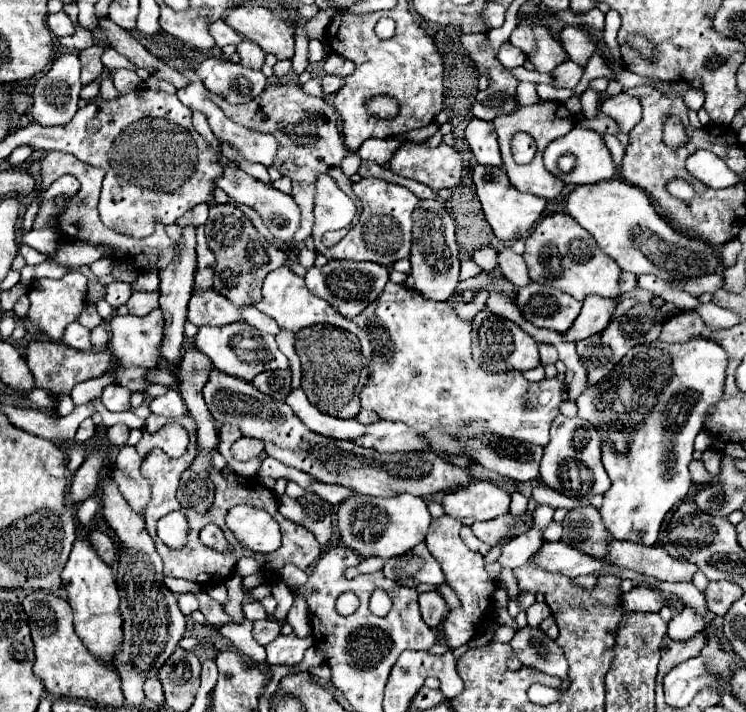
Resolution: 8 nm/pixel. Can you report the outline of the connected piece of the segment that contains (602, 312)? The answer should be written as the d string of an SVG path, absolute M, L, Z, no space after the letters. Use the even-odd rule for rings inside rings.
M597 295L587 297L583 301L583 309L579 317L573 321L573 327L569 329L569 333L563 335L563 339L579 341L603 331L611 321L613 309L615 309L615 299L603 299Z

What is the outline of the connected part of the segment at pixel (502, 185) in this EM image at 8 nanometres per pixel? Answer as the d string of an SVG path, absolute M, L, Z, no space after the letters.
M477 165L473 169L473 183L475 183L477 197L479 197L481 205L483 205L483 213L487 217L487 223L491 225L495 237L501 239L501 241L513 241L513 239L519 239L525 233L529 233L531 225L539 219L539 215L541 215L541 211L545 209L545 203L547 203L543 197L517 191L509 183L507 173L501 167Z

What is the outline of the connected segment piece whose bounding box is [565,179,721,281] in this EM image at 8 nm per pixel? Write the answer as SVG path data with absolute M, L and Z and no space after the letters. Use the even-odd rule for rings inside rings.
M609 179L593 185L577 185L565 197L565 213L587 229L623 271L635 275L653 273L663 279L677 281L681 277L701 277L705 273L713 273L721 265L721 247L675 231L653 209L647 193L627 181Z

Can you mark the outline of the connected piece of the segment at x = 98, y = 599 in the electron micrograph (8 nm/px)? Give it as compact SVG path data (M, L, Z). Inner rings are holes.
M83 527L79 531L79 537L75 539L73 551L69 555L69 561L65 563L65 569L61 573L63 587L67 589L69 603L73 609L73 625L77 635L85 641L87 649L93 651L97 657L113 665L113 653L117 651L117 645L121 643L121 613L119 613L119 593L117 593L117 581L113 575L113 569L101 561L97 551L91 545L89 529Z

